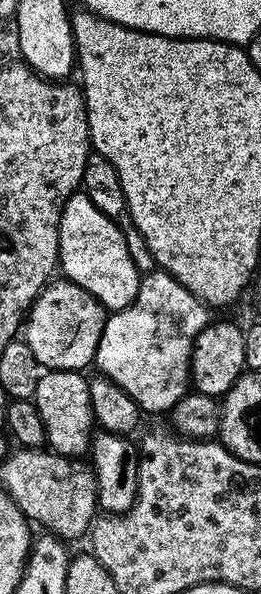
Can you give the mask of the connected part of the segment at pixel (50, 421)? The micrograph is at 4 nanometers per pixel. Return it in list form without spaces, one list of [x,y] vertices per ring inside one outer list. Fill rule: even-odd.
[[[46,370],[33,398],[40,419],[45,425],[48,446],[66,457],[84,456],[92,443],[95,420],[90,405],[89,381],[83,376],[85,375],[78,370]]]

